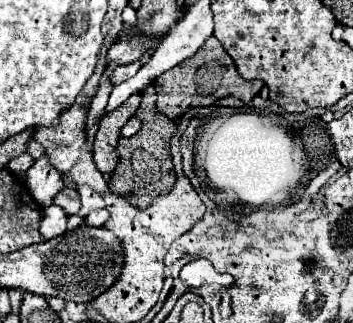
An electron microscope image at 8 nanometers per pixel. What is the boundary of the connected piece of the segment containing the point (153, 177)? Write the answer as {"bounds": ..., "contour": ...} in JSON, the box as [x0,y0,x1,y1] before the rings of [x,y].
{"bounds":[109,85,177,207],"contour":[[[149,85],[145,89],[145,93],[141,93],[141,97],[143,97],[143,101],[141,101],[141,107],[137,109],[135,117],[141,117],[143,127],[135,137],[119,141],[119,147],[117,147],[119,163],[117,163],[113,177],[109,175],[109,189],[113,193],[125,197],[127,201],[131,201],[135,197],[135,203],[143,203],[143,207],[149,207],[153,203],[153,197],[159,197],[161,193],[169,193],[175,185],[177,175],[173,169],[169,143],[177,131],[177,123],[169,121],[163,113],[157,111],[157,107],[155,107],[157,93],[155,93],[153,85]]]}

